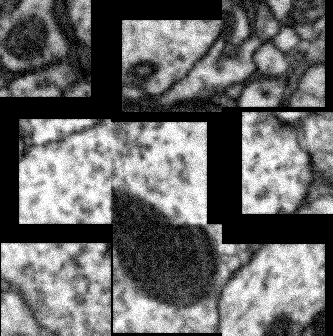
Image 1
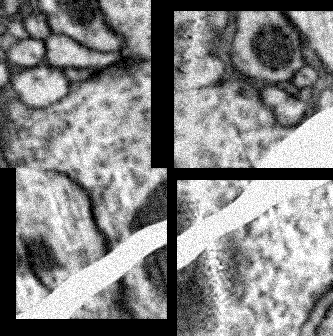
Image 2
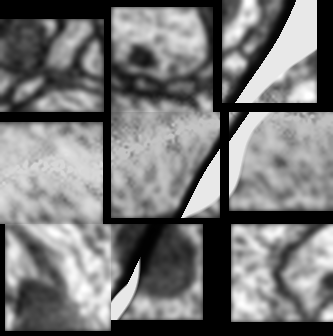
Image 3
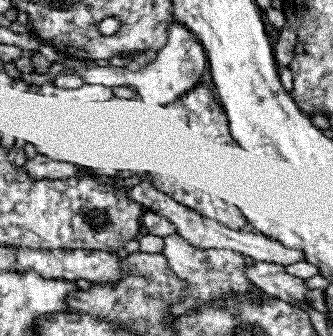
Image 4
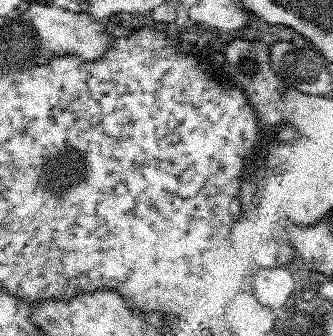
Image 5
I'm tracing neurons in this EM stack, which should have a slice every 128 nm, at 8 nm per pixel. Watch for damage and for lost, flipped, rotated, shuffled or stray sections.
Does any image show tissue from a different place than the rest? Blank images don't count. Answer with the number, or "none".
4

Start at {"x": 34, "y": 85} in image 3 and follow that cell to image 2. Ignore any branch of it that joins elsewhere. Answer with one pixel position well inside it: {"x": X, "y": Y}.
{"x": 268, "y": 50}

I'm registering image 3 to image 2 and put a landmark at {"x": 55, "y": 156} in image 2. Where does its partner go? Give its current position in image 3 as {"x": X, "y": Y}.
{"x": 296, "y": 187}

